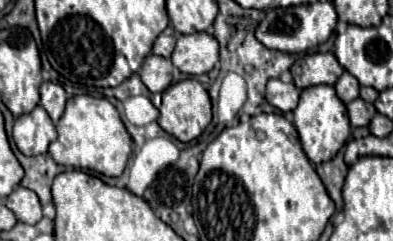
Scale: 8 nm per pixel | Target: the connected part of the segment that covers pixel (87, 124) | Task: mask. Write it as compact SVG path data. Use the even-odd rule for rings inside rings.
M88 94L70 98L66 102L64 116L56 124L56 132L58 132L58 138L56 138L56 142L50 144L48 152L62 166L74 166L74 168L82 168L82 170L94 170L94 172L104 174L104 176L120 176L122 170L124 170L124 166L126 166L126 162L128 162L128 156L132 152L132 138L126 132L122 120L120 120L118 110L106 98L92 98Z

